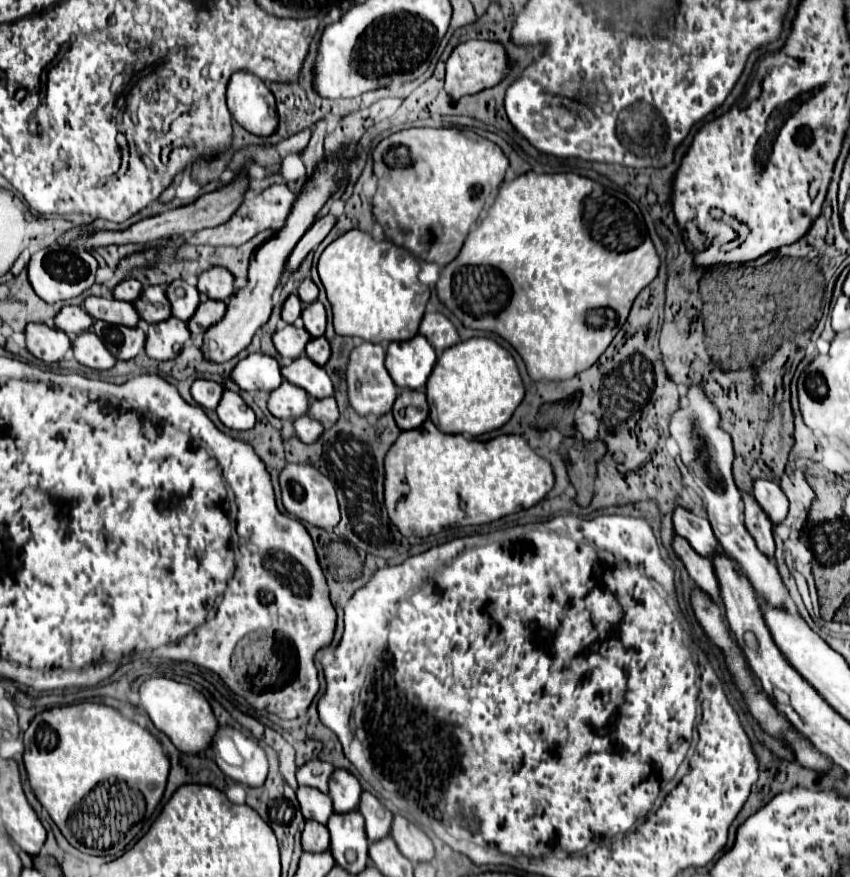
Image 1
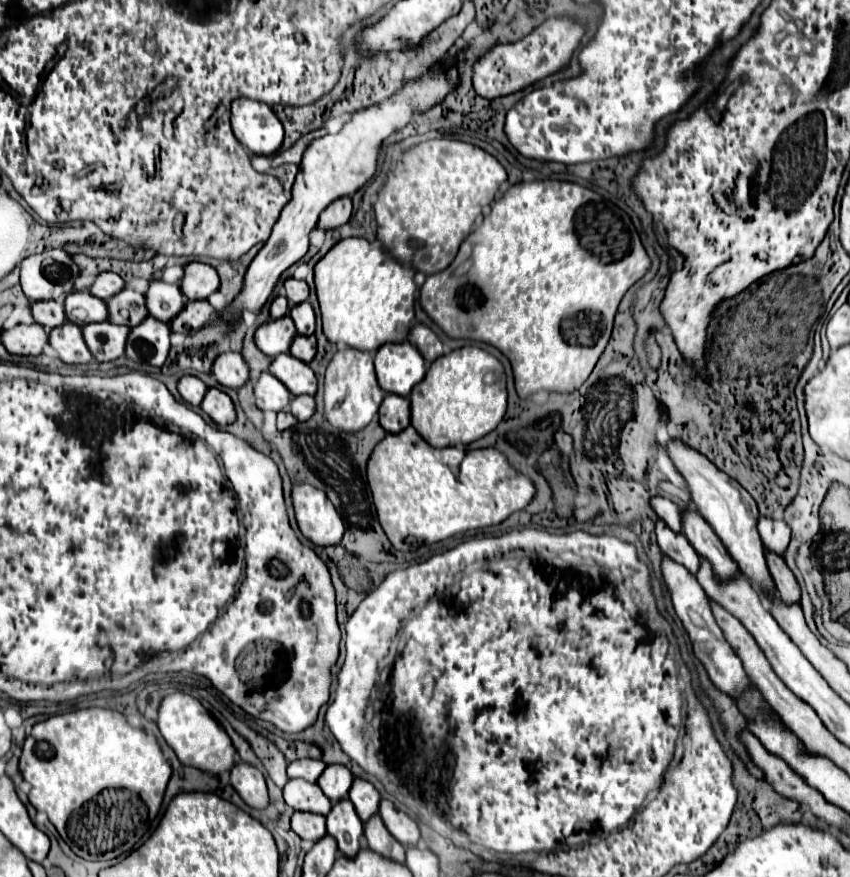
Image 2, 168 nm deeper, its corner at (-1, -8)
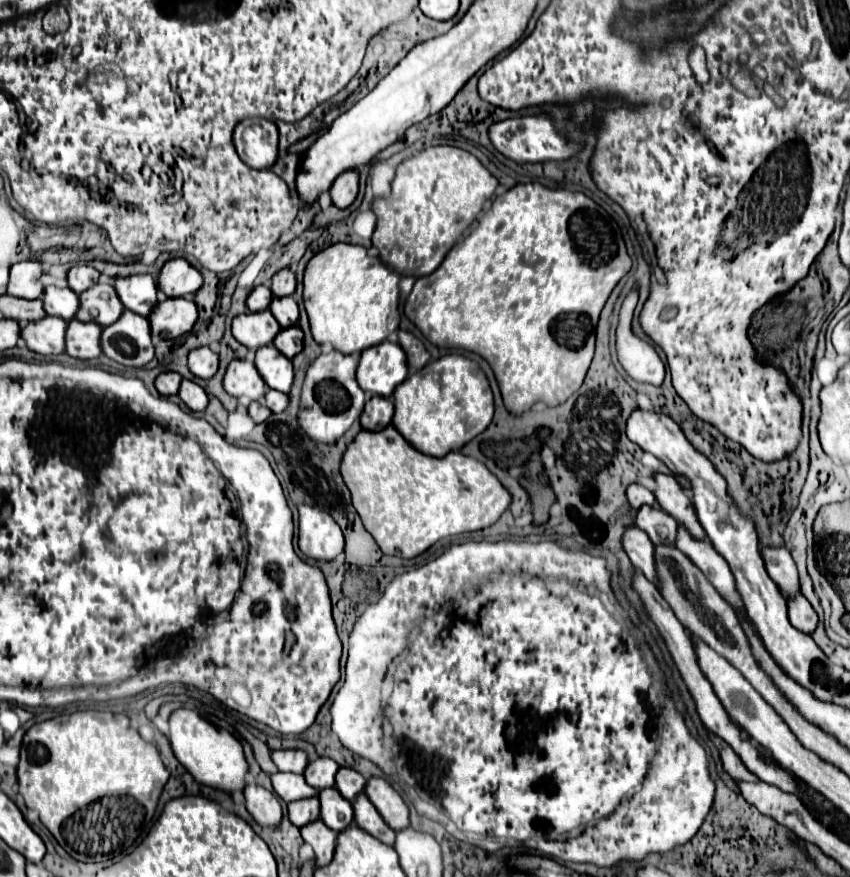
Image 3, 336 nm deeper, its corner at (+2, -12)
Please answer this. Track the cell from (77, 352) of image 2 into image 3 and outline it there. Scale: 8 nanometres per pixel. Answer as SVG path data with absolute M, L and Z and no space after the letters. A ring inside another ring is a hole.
M44 317L40 323L28 323L20 331L20 339L26 347L40 355L60 355L64 353L64 335L66 335L66 321L56 317Z

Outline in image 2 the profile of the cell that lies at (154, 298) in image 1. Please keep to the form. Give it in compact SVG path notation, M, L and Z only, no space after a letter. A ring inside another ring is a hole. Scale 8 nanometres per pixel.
M123 289L115 297L107 299L107 307L109 307L111 323L117 323L117 325L137 327L139 323L143 323L143 319L149 317L145 295L135 293L133 289Z

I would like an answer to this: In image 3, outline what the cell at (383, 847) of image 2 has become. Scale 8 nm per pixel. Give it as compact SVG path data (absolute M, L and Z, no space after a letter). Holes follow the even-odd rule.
M364 793L356 795L356 799L352 801L352 807L354 807L354 821L360 829L368 831L370 835L374 835L386 845L394 845L396 833L384 823L382 815L376 811L376 807L370 803L370 799Z

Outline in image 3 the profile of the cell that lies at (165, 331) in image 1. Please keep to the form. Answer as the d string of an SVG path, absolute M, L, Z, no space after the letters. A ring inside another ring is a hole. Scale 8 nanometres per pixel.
M124 311L120 319L102 329L100 347L106 357L126 367L142 367L154 357L148 319Z

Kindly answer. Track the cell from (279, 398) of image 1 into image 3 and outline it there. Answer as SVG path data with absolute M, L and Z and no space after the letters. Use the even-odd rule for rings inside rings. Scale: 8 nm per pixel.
M232 359L226 367L222 383L226 393L236 397L244 405L250 401L262 401L268 389L250 359Z

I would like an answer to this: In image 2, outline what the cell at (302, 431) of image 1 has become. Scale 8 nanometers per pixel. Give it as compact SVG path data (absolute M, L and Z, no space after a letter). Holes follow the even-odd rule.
M281 411L281 413L277 413L277 427L279 427L279 431L287 431L287 429L291 429L291 427L295 427L299 421L289 413L289 411Z

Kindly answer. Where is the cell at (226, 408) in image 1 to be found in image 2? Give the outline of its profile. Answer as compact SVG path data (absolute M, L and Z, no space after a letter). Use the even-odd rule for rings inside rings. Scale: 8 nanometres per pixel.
M209 389L205 399L203 399L203 405L201 409L221 427L225 425L231 425L235 419L237 419L237 413L235 413L235 405L231 401L231 397L227 393L223 393L221 389Z

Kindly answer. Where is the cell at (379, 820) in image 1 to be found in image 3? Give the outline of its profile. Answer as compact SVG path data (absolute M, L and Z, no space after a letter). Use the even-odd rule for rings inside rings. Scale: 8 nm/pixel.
M340 767L340 771L336 773L336 787L348 801L352 801L360 791L364 791L364 783L366 779L350 767Z

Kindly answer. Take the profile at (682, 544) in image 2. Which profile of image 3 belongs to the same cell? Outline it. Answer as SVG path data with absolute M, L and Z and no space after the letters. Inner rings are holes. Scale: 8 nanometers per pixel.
M658 503L656 507L642 507L636 513L636 525L648 533L652 543L674 543L678 521L668 515Z

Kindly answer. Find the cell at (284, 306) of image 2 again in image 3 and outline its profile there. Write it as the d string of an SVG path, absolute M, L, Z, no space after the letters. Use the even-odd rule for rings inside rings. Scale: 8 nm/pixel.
M258 285L250 291L250 295L246 299L246 307L248 307L248 311L264 311L264 309L268 309L270 301L272 301L272 291L264 285Z

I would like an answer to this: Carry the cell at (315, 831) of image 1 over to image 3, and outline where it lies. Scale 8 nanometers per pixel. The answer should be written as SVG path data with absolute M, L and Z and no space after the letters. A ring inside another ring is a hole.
M318 797L312 799L298 799L288 803L288 817L296 827L302 827L320 817L320 803Z

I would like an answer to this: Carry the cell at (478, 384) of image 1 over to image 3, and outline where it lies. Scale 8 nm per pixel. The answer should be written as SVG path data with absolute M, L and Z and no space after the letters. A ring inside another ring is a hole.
M444 355L428 363L428 367L404 379L404 383L396 387L396 393L392 393L392 399L396 407L392 425L414 449L430 457L444 457L450 451L462 449L468 441L472 441L490 425L492 415L494 415L494 399L492 399L488 379L484 371L478 367L478 363L472 359L466 359L464 355Z

